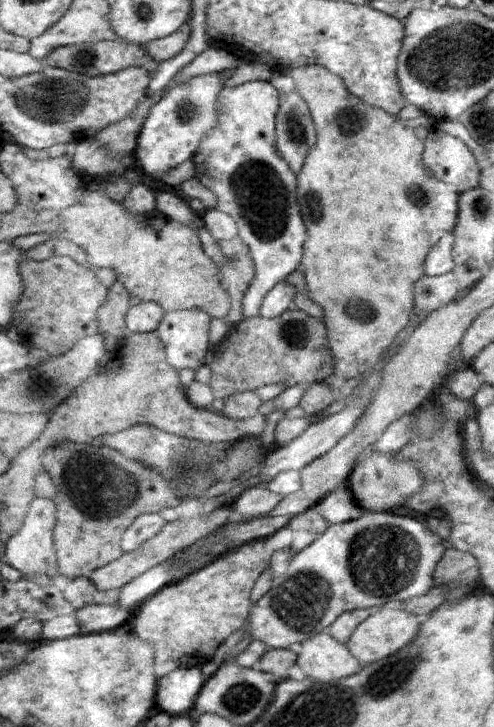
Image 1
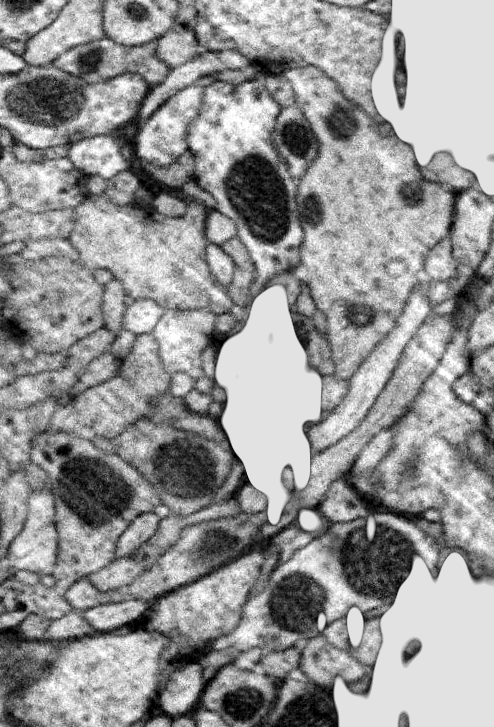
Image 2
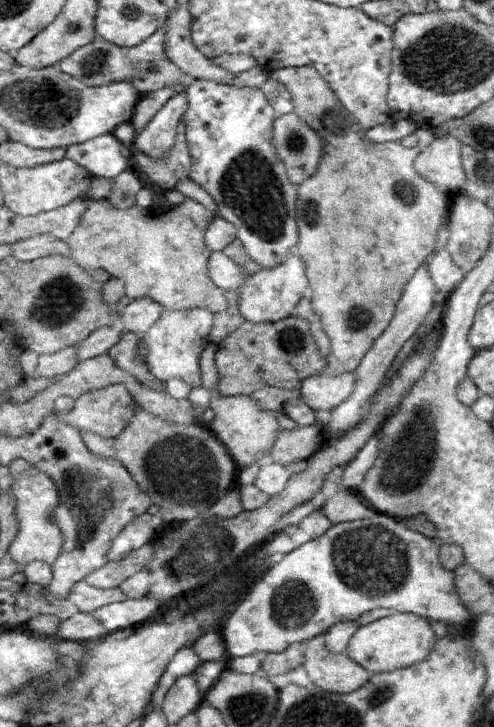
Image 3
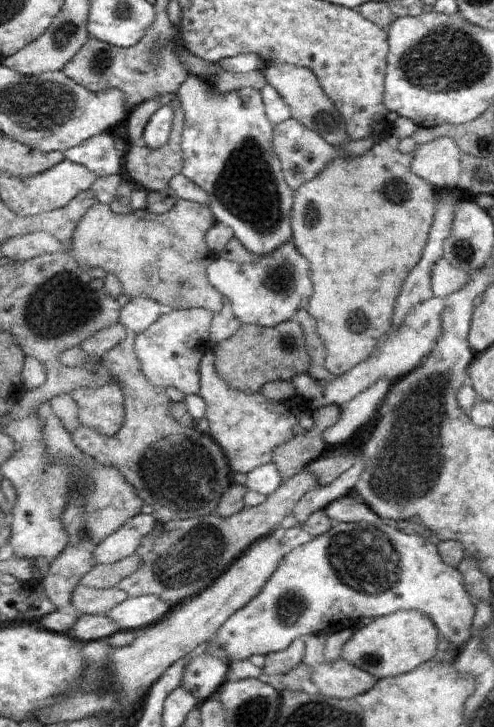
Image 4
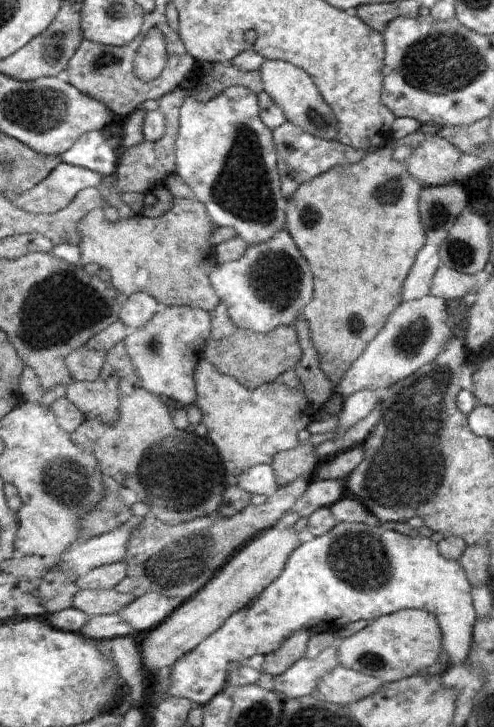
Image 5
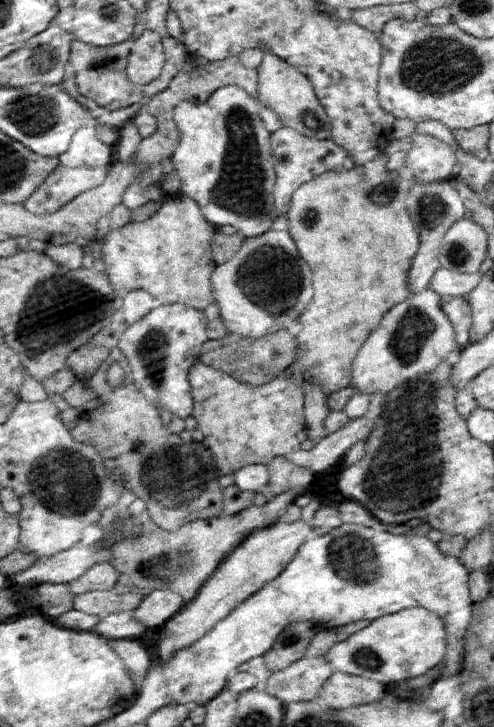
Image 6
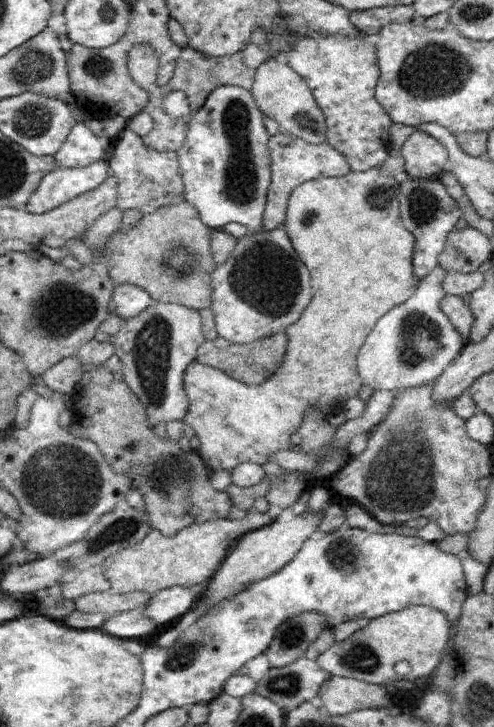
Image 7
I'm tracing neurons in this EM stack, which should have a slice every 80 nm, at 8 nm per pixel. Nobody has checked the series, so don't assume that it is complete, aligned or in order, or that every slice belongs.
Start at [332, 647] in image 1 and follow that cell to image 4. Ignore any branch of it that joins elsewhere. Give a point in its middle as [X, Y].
[340, 679]

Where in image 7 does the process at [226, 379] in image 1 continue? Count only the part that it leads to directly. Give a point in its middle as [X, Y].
[251, 364]

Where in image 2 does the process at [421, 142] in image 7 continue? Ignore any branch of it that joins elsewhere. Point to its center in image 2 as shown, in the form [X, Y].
[443, 159]

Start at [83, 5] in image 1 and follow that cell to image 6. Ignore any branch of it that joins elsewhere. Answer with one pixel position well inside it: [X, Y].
[43, 60]

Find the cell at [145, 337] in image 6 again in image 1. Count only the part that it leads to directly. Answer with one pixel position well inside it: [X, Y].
[185, 334]

